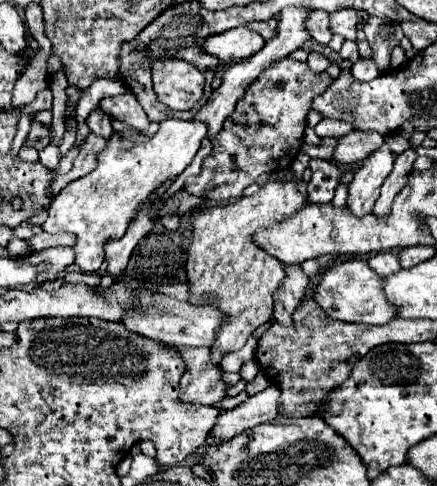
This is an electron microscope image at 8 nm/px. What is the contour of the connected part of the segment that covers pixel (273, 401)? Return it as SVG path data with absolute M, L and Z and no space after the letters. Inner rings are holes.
M272 384L266 390L262 390L260 394L236 406L234 410L222 410L218 414L216 424L210 430L210 436L220 438L220 440L232 440L236 434L248 428L276 420L280 416L278 396L280 396L278 386Z

